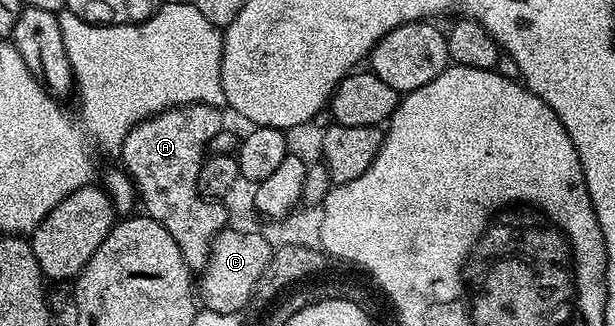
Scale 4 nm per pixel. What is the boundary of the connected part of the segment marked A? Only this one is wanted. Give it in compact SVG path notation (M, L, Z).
M202 102L175 106L138 122L119 147L125 161L123 169L137 187L144 213L171 232L171 240L179 244L179 252L183 252L183 260L193 272L204 270L217 233L230 225L226 203L203 198L197 187L199 168L207 157L211 136L223 128L221 113L218 107Z

